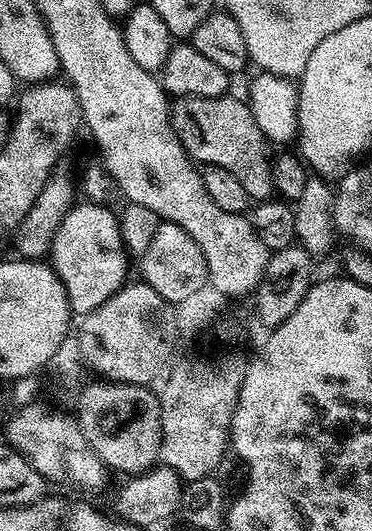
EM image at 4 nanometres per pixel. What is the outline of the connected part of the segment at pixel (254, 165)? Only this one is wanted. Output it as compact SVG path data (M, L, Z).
M229 97L182 98L174 101L171 106L173 130L194 163L227 168L227 172L234 174L239 184L247 188L250 199L272 199L275 194L273 167L265 134L256 123L250 103Z

